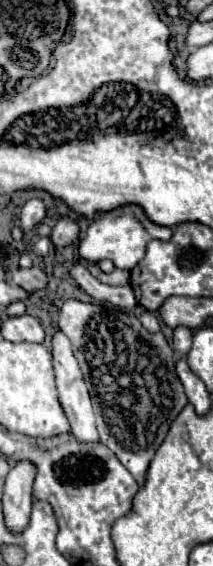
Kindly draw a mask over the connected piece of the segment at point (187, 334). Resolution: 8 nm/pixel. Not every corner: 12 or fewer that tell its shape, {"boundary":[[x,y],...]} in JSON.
{"boundary":[[174,328],[174,350],[188,354],[192,346],[192,330]]}

